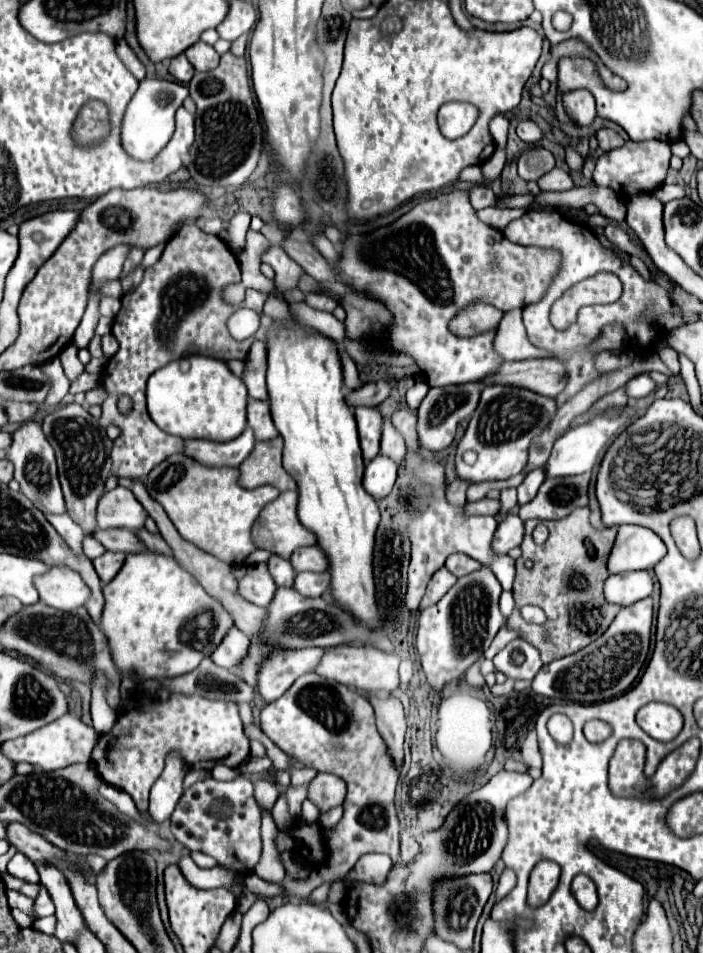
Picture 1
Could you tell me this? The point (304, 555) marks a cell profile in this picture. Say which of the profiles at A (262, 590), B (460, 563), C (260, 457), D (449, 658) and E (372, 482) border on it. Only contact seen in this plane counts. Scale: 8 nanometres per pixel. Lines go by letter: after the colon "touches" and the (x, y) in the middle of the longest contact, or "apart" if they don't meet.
A: apart
B: apart
C: apart
D: apart
E: apart

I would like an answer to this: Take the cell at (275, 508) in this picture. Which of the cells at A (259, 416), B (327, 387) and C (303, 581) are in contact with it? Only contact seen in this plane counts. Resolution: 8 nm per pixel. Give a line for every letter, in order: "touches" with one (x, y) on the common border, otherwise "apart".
A: apart
B: touches (303, 523)
C: apart

